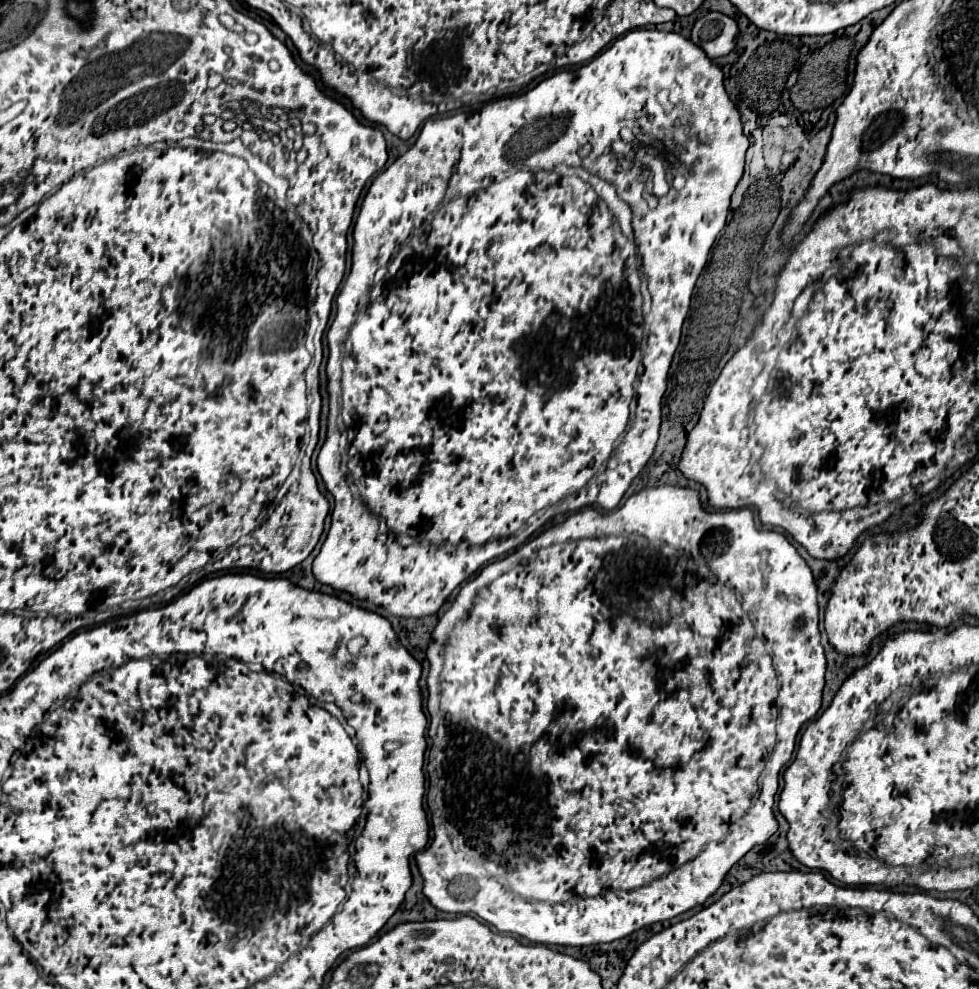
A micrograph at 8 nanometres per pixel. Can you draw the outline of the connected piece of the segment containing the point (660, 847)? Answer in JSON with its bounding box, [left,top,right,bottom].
[415,486,827,946]

